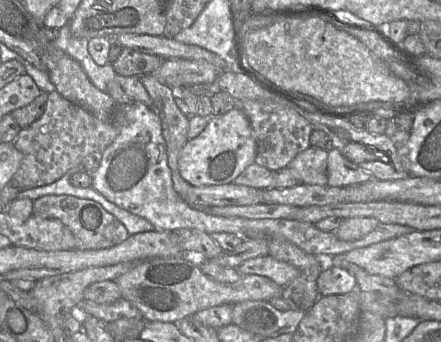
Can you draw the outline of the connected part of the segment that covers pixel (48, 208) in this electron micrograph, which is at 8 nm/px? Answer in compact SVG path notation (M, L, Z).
M46 195L33 201L32 215L42 219L58 219L74 235L77 250L99 250L114 247L128 239L125 225L98 202L70 195Z

